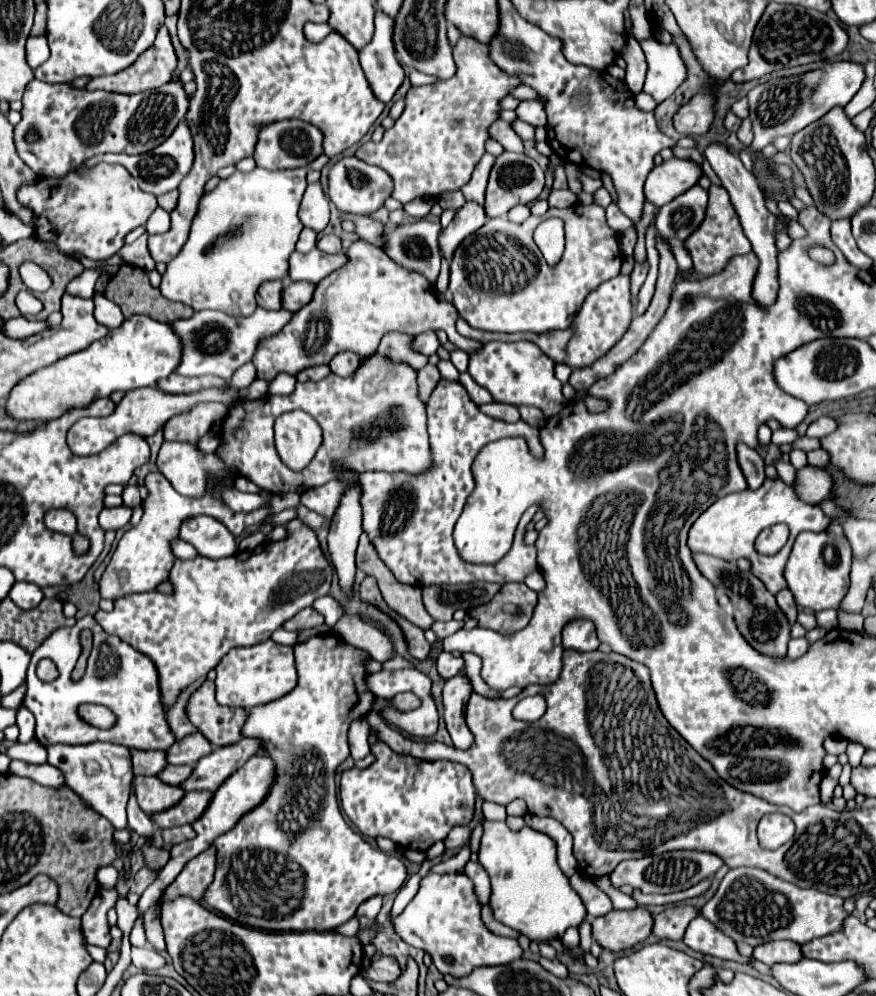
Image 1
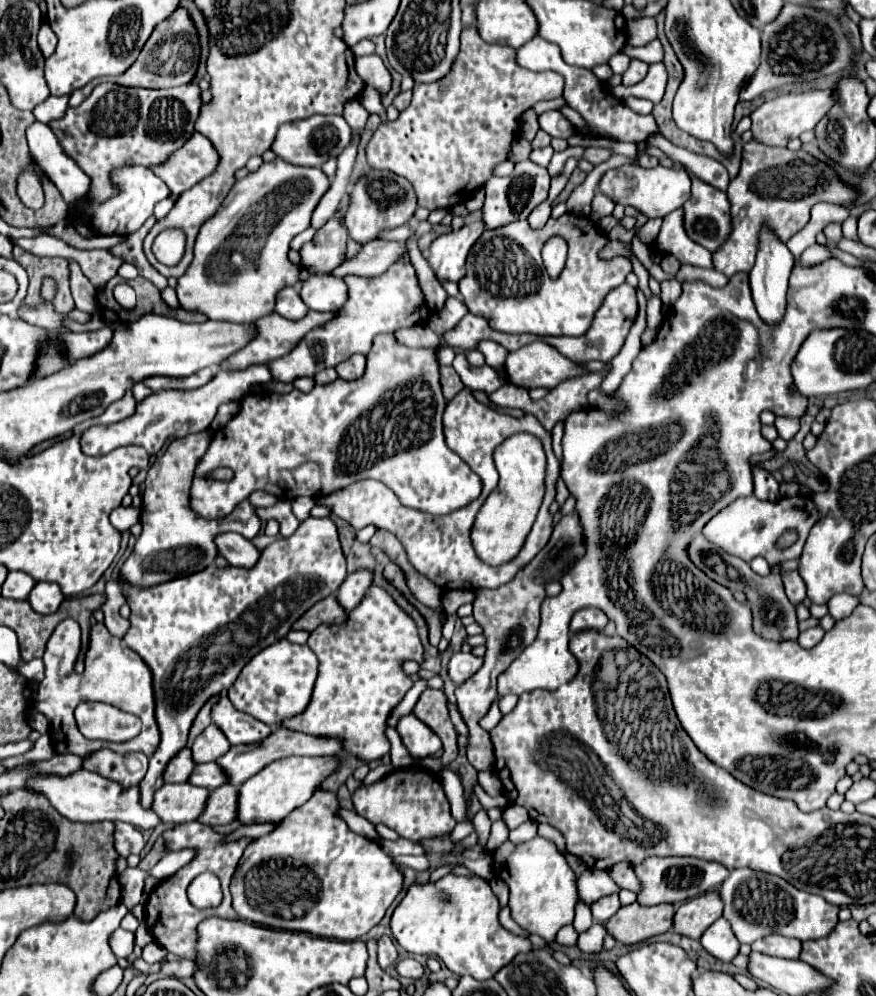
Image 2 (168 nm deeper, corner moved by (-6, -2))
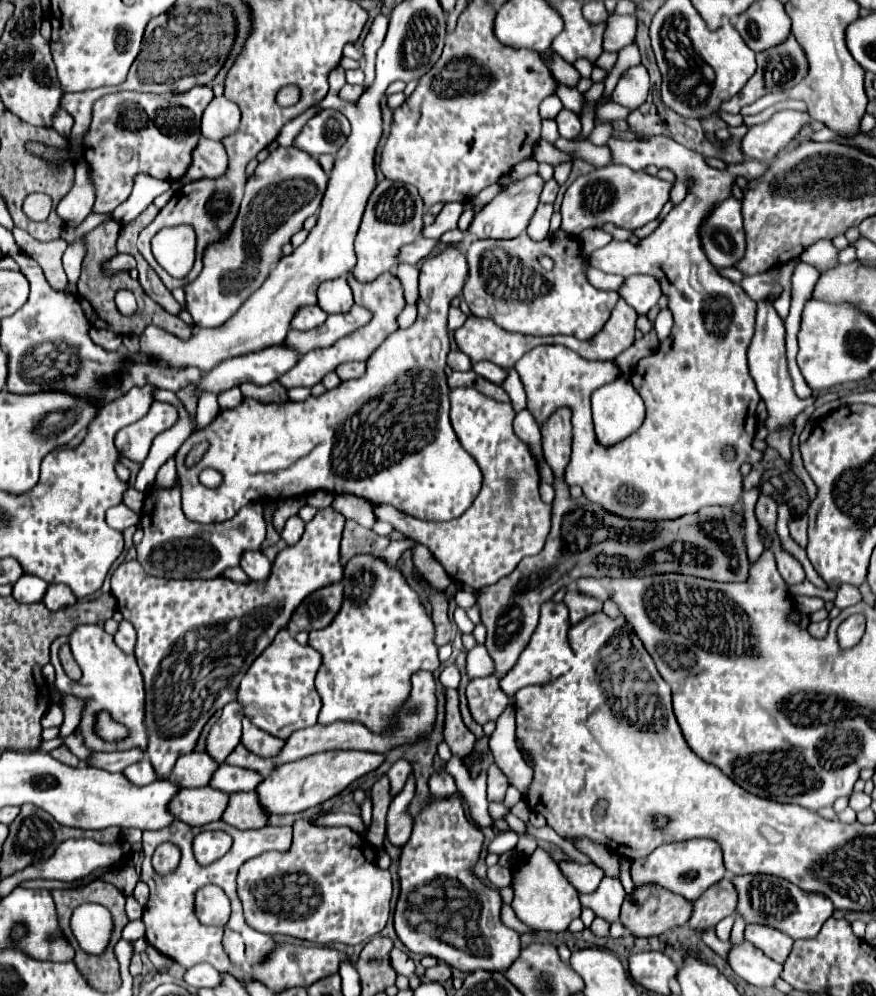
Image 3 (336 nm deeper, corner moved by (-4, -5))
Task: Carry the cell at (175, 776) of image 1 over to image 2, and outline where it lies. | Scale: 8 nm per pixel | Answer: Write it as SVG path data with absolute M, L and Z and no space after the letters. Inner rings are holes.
M207 762L207 764L197 764L197 770L193 772L193 778L189 778L189 782L193 786L205 786L209 790L215 790L227 784L229 778L223 772L223 768L217 766L217 762Z

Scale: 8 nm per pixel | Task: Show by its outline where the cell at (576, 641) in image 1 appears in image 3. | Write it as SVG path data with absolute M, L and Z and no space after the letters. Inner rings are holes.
M569 591L563 599L569 607L569 617L571 617L571 625L583 621L585 617L593 615L593 613L599 613L601 611L601 601L593 599L593 597L587 597L587 595L581 595L577 591Z

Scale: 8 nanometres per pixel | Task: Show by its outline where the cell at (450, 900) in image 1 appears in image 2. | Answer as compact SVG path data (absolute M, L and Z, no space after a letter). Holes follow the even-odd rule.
M443 876L437 882L423 882L423 884L411 884L409 892L405 894L405 898L401 900L401 904L395 908L393 916L391 916L391 930L395 940L413 954L429 954L429 956L437 956L439 960L445 962L445 966L459 974L471 974L477 980L487 980L493 978L503 966L507 966L519 952L529 952L533 946L529 942L529 938L525 936L517 936L511 934L509 930L505 930L499 920L499 900L497 896L491 892L489 882L485 882L479 876Z

